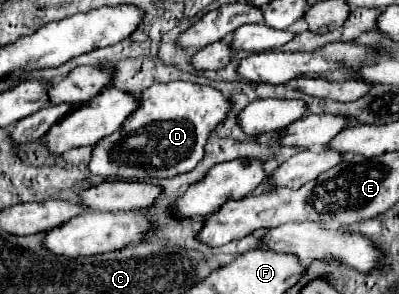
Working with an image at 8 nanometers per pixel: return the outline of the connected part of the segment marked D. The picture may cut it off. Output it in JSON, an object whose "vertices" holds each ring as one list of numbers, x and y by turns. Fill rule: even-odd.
{"vertices":[[171,81,151,85,141,93,141,109,117,129,117,133,101,139,93,149,89,169,107,179,167,179,191,171,205,155,209,133,215,131,229,115,231,101,209,85,189,81]]}

